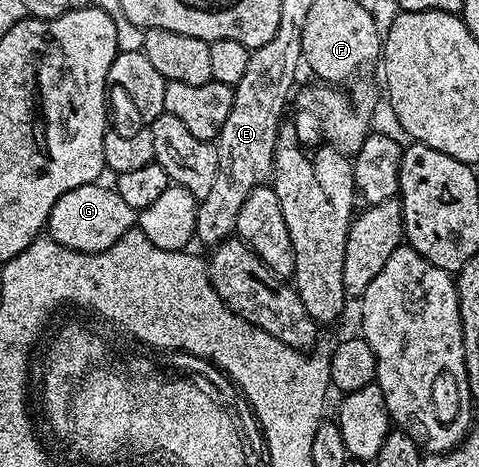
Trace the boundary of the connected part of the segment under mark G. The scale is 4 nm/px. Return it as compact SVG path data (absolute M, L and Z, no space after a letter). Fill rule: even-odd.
M102 182L85 184L68 190L52 206L52 214L47 220L50 238L77 252L102 252L123 236L137 223L137 209L124 201L115 187L102 185Z

